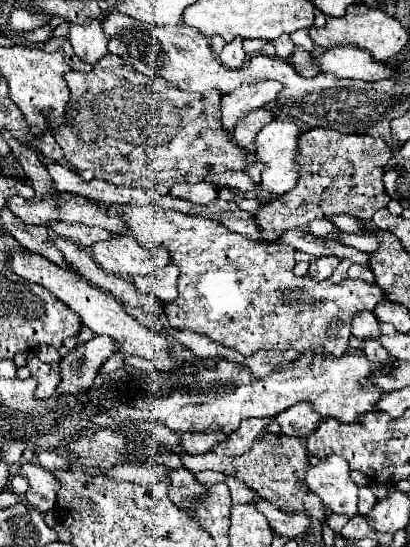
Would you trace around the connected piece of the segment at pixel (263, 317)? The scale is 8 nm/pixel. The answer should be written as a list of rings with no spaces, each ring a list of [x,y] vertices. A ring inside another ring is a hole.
[[[120,205],[120,213],[124,213],[130,235],[140,245],[166,247],[176,267],[180,269],[178,297],[164,305],[168,323],[178,331],[200,333],[224,347],[242,353],[244,357],[250,357],[258,351],[282,353],[286,349],[296,349],[298,353],[324,351],[332,355],[344,355],[349,348],[352,315],[364,309],[374,311],[376,305],[386,299],[384,291],[376,283],[366,283],[360,279],[344,279],[344,283],[332,285],[328,279],[314,281],[310,275],[296,277],[292,273],[296,263],[292,247],[252,241],[240,233],[228,231],[218,221],[210,221],[200,215],[186,215],[156,205]]]

